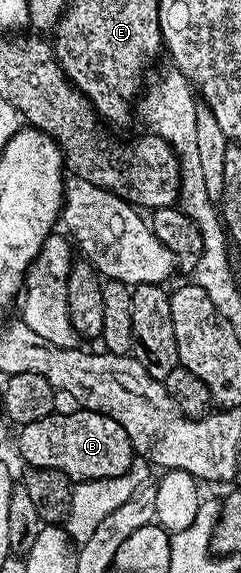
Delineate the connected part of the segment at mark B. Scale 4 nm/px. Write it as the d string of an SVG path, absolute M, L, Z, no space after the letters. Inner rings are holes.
M81 408L69 415L53 412L42 420L34 420L34 424L19 427L18 433L16 446L28 466L54 468L71 478L73 483L122 476L134 461L126 428L122 428L118 420L93 410Z

